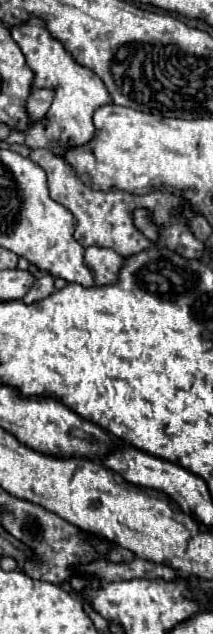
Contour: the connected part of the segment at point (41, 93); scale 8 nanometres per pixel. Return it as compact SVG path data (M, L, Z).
M34 90L28 100L26 100L26 114L28 114L28 126L40 122L50 104L52 104L52 98L54 98L54 92L52 90Z

